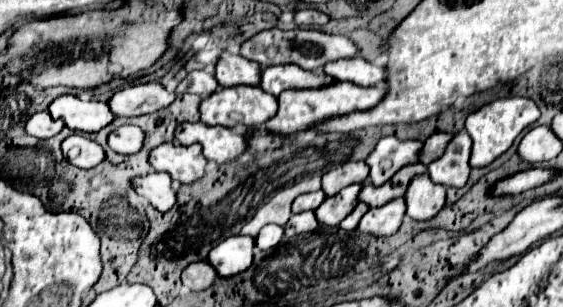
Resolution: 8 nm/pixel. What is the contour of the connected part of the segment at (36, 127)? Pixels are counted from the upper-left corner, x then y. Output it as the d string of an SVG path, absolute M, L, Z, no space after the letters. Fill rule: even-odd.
M37 112L33 114L27 124L25 124L25 132L29 136L35 136L35 138L41 138L41 140L47 140L51 136L55 136L57 132L61 132L63 128L63 120L53 120L49 116L49 112Z

